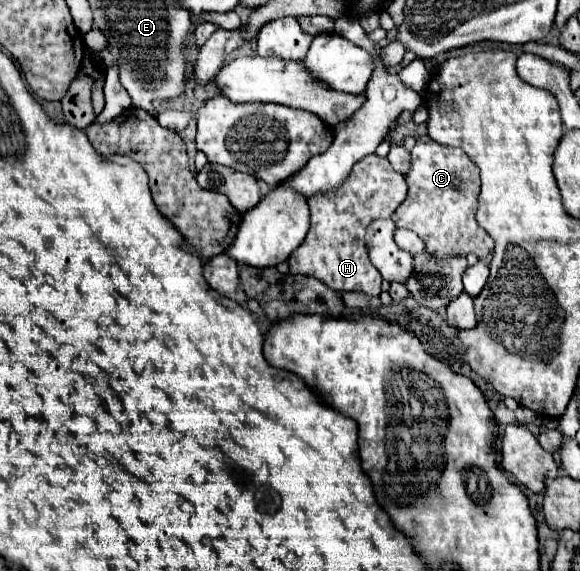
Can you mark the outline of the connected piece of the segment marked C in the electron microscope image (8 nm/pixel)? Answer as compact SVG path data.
M428 134L418 138L410 154L412 166L404 176L408 184L408 196L398 206L394 216L390 216L394 224L416 232L424 240L426 252L434 258L446 260L454 256L466 256L470 252L478 258L488 258L494 250L494 240L484 228L478 226L474 218L480 194L478 166L460 148L442 146Z

